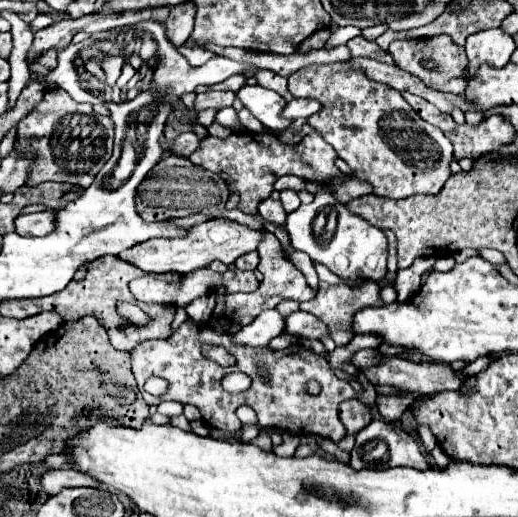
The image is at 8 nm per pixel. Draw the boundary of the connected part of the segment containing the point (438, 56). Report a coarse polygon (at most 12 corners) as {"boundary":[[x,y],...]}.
{"boundary":[[445,34],[397,40],[395,66],[433,90],[461,94],[465,48]]}

